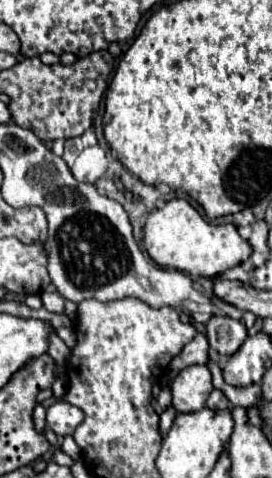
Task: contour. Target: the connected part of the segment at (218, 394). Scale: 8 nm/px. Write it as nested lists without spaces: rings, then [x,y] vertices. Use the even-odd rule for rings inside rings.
[[[212,390],[210,396],[208,396],[208,402],[206,402],[208,408],[230,408],[230,402],[228,398],[222,394],[222,390]]]

